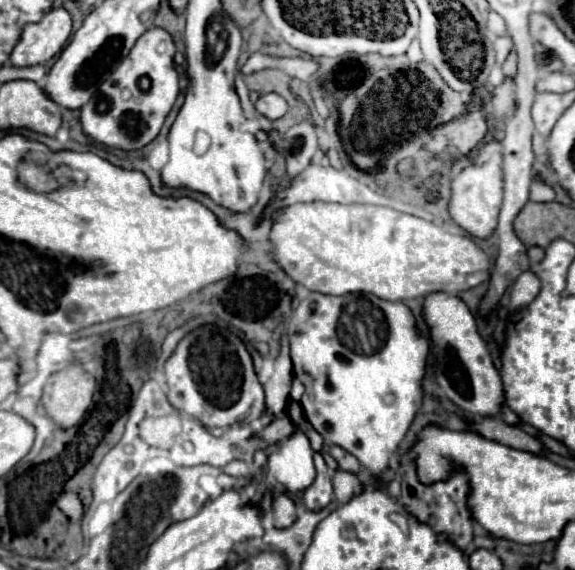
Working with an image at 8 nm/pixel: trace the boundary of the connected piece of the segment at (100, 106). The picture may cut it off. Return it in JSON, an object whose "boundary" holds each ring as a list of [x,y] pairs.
{"boundary":[[[148,29],[116,67],[116,71],[98,87],[94,97],[82,107],[80,121],[86,135],[96,141],[120,147],[124,151],[142,149],[158,131],[178,97],[178,73],[174,69],[176,45],[166,29]]]}

